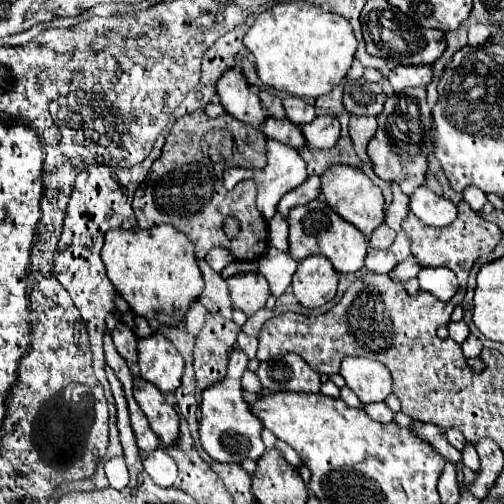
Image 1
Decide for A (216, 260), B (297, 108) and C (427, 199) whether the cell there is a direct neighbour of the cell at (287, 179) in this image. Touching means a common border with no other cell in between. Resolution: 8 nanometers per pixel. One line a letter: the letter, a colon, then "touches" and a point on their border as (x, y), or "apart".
A: apart
B: apart
C: apart

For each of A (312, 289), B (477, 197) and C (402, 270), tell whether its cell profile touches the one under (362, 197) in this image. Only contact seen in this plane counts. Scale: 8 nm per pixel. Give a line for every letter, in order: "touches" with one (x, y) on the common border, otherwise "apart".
A: apart
B: apart
C: apart

